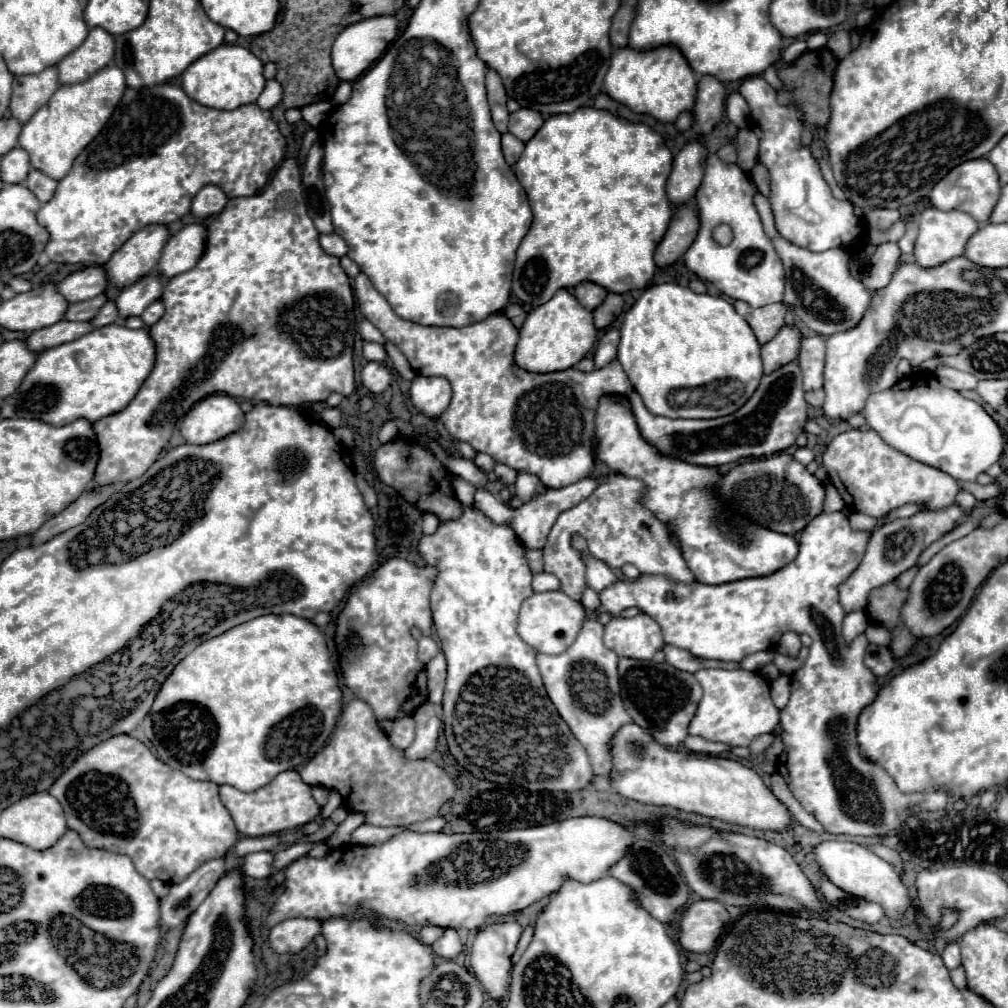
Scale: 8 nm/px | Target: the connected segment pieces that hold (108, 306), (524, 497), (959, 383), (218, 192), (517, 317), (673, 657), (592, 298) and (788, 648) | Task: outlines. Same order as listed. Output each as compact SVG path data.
M107 301L101 307L101 311L97 313L97 317L93 319L93 325L95 327L103 327L103 325L109 325L109 323L117 323L117 321L121 321L119 311L117 311L117 305L113 301Z
M519 471L517 473L517 481L515 481L515 497L519 497L523 503L533 499L535 495L547 491L547 487L541 483L541 479L537 479L537 475L529 475L527 471Z
M937 367L935 375L945 387L951 387L951 389L957 389L957 391L975 389L975 385L977 385L977 377L975 375L969 375L969 373L951 369L951 367Z
M205 185L191 203L191 213L195 217L213 217L223 211L227 203L227 195L217 185Z
M517 303L507 305L507 307L505 307L505 315L513 321L513 325L515 325L515 327L521 327L521 325L523 325L523 321L525 321L525 317L527 317L527 313L523 311L523 307L521 307L521 305L517 305Z
M665 645L663 649L665 657L667 657L667 663L671 667L677 667L679 671L689 671L689 673L695 673L703 667L719 667L719 669L737 669L739 663L725 663L725 661L709 661L709 659L699 659L695 655L691 655L689 651L683 651L679 647L673 647L673 645Z
M589 281L579 283L579 285L573 289L573 293L575 293L575 297L579 299L579 303L581 303L585 309L589 309L589 311L593 311L593 309L607 297L607 291L605 291L601 285L595 285L595 283L589 283Z
M787 631L787 633L781 635L781 639L779 639L779 643L777 643L777 651L779 651L781 655L791 655L791 657L793 657L793 655L799 653L799 649L801 649L801 639L799 639L797 633Z

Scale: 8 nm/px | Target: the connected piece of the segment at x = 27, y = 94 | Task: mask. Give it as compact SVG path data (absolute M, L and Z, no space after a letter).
M47 67L37 75L17 75L13 79L13 97L11 97L11 115L21 123L27 123L33 113L43 107L53 91L59 89L59 77L55 67Z

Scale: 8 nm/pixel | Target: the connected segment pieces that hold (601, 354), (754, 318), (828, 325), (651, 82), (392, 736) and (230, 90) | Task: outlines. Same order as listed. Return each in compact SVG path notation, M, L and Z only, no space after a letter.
M609 329L601 339L599 339L599 345L597 345L597 351L595 351L595 369L601 369L605 365L609 365L615 355L617 355L617 343L619 343L619 329Z
M735 301L733 307L749 323L749 327L753 329L753 333L761 345L771 341L777 335L777 331L785 325L787 309L783 303L773 303L773 305L753 309L745 301Z
M755 193L753 201L755 201L757 213L761 217L763 229L767 233L767 237L771 239L771 243L773 243L773 247L775 247L775 251L781 257L783 267L785 267L787 285L785 285L783 303L787 307L791 307L795 311L795 315L809 329L813 329L819 335L827 337L827 335L833 335L837 331L845 331L845 329L855 327L861 321L865 309L869 307L869 301L871 301L875 291L865 289L861 281L851 277L849 267L847 267L849 265L849 253L843 247L835 247L835 249L829 249L823 253L813 253L809 249L803 249L799 245L789 243L775 229L769 199L763 197L761 193Z
M661 45L655 49L647 49L647 51L621 47L621 49L613 51L611 67L609 67L609 73L605 75L605 91L615 101L629 105L635 113L651 113L655 119L659 119L663 123L673 123L679 113L693 109L695 95L697 95L697 79L695 79L693 69L689 67L687 59L683 57L683 53L673 45Z
M409 715L409 719L397 719L393 725L393 731L389 733L389 741L393 743L393 747L397 749L407 749L415 739L415 721L413 715Z
M223 43L193 61L181 75L183 91L197 103L211 109L237 109L257 101L265 87L263 63L245 47Z

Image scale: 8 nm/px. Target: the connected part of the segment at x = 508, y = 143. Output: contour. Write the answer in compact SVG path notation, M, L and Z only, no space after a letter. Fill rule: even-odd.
M505 133L503 139L501 139L501 145L503 145L503 155L505 155L505 161L509 165L515 165L517 159L521 157L521 151L525 147L523 141L519 141L517 137L513 137L511 133Z

